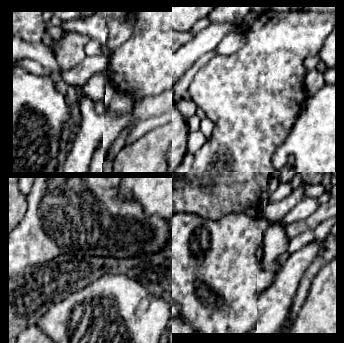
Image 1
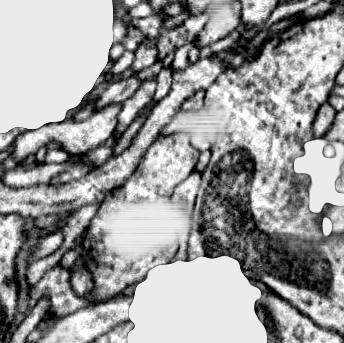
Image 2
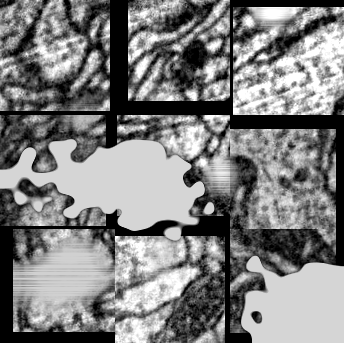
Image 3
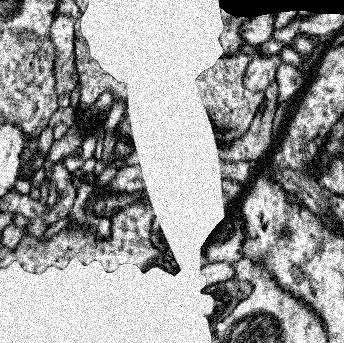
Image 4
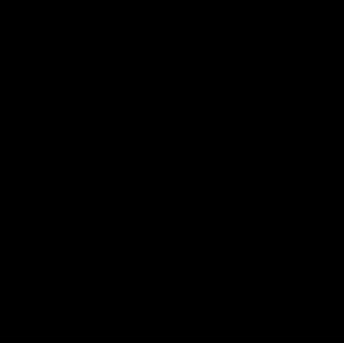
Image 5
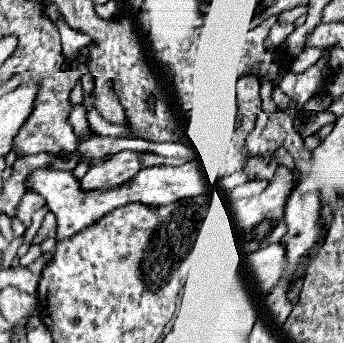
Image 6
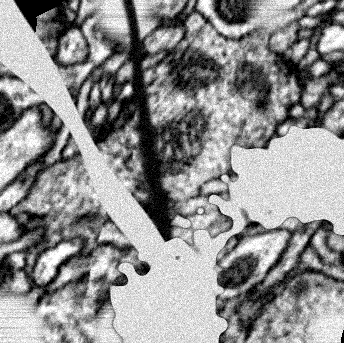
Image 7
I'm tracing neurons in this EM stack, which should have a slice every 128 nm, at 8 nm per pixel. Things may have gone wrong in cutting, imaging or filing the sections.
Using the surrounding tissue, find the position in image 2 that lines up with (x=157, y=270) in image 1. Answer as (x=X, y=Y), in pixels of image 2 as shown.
(x=311, y=292)

